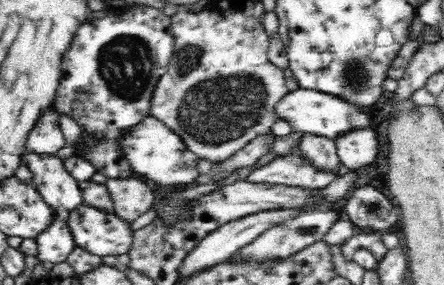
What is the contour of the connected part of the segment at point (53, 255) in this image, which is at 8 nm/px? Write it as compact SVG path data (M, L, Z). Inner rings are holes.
M52 217L50 225L35 237L37 241L37 259L41 262L49 261L52 264L67 261L68 255L75 247L75 238L67 222L68 217Z

